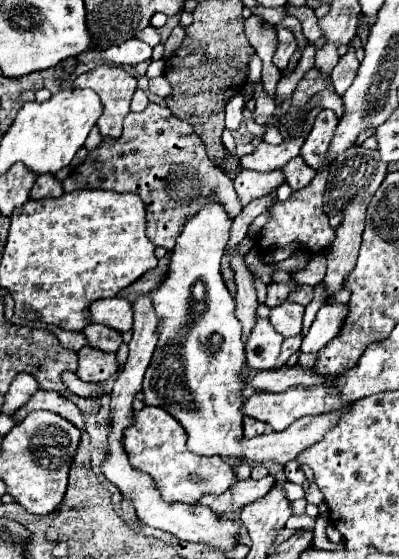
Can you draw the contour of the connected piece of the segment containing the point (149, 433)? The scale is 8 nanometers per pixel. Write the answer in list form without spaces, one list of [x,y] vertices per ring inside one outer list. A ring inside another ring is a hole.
[[[144,406],[142,410],[136,412],[134,416],[134,426],[130,426],[124,432],[124,450],[130,458],[130,466],[150,474],[156,480],[156,488],[162,492],[162,496],[170,502],[178,500],[178,502],[186,502],[186,504],[196,504],[200,496],[204,494],[222,494],[226,492],[238,478],[232,472],[232,466],[226,464],[220,456],[198,456],[188,452],[186,448],[186,432],[182,428],[180,422],[176,422],[174,416],[170,416],[164,408],[158,406]]]

